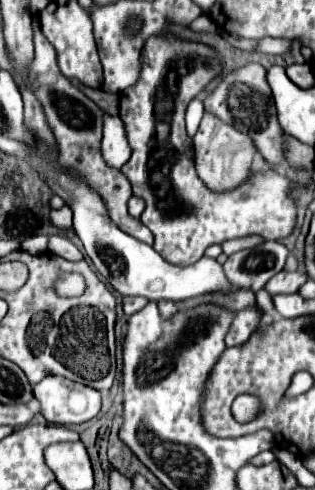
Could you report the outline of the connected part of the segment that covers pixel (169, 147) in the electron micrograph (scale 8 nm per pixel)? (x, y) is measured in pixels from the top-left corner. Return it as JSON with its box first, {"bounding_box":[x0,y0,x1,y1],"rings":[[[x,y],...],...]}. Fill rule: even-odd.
{"bounding_box":[119,36,297,266],"rings":[[[169,36],[161,40],[149,40],[143,48],[141,64],[143,68],[139,82],[121,94],[119,118],[123,120],[127,142],[131,146],[131,158],[125,162],[121,172],[129,180],[133,196],[145,200],[141,222],[153,232],[155,250],[175,266],[189,266],[197,262],[211,244],[217,242],[253,234],[263,236],[265,240],[279,240],[289,236],[296,224],[297,200],[289,196],[291,182],[285,176],[277,174],[275,170],[269,170],[267,174],[255,172],[247,186],[229,194],[213,194],[205,190],[205,186],[201,186],[201,180],[195,176],[197,172],[193,170],[193,144],[185,134],[185,108],[191,98],[195,98],[211,80],[223,74],[219,54],[205,44],[181,42]]]}

